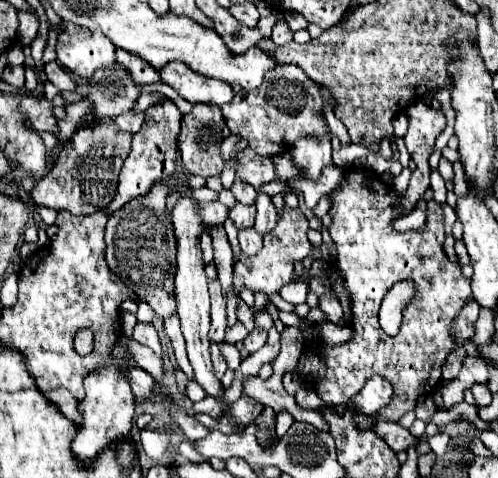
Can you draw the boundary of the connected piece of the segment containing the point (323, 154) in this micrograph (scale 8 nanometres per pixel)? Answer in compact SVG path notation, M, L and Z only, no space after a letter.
M300 138L290 150L296 168L308 180L320 180L322 170L332 166L332 148L330 138Z

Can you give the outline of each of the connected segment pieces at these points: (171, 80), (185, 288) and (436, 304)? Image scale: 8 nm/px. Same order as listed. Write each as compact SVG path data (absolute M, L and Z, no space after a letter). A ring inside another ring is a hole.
M170 62L164 70L158 70L164 84L172 86L184 100L196 104L216 104L224 106L232 102L234 90L228 82L216 78L204 78L202 74L192 74L182 62Z
M186 196L174 206L172 220L176 228L176 238L178 238L178 272L176 272L176 306L178 306L178 316L182 322L182 334L186 338L186 348L188 348L188 360L194 368L194 378L196 382L206 390L206 394L220 396L224 392L220 380L214 378L212 372L212 362L210 362L210 340L208 340L208 330L210 330L210 298L208 298L208 278L204 274L204 262L200 262L200 246L198 238L204 230L200 226L200 218L196 218L192 198Z
M410 120L408 132L404 136L406 148L412 156L412 160L416 162L416 170L412 172L410 178L410 186L404 198L400 198L394 190L390 190L386 184L377 178L376 175L370 176L350 176L345 175L344 186L336 188L332 192L332 226L330 226L330 236L336 244L338 256L336 256L336 266L342 274L344 284L350 290L352 296L352 312L354 312L354 320L352 320L352 328L354 328L354 336L352 340L348 340L346 344L338 344L338 346L324 346L326 350L326 378L318 380L314 384L314 390L318 392L318 396L328 402L328 404L346 404L358 390L362 390L362 386L366 384L368 378L372 376L382 376L386 380L390 380L390 384L394 386L394 396L392 402L384 408L382 418L384 420L400 420L402 414L406 414L408 410L414 410L418 396L434 390L436 382L440 380L440 366L444 364L448 352L452 350L452 342L454 338L450 336L450 322L452 318L458 314L458 310L462 308L462 304L472 298L472 290L470 290L470 280L462 276L458 264L450 262L448 256L442 250L442 242L444 242L444 218L442 218L442 210L440 204L430 200L428 202L428 222L422 230L408 230L408 232L396 232L392 230L392 220L398 216L398 208L408 214L410 210L416 208L416 204L420 202L422 194L426 192L426 188L430 186L430 166L428 166L428 158L430 158L430 150L428 150L428 124L436 126L434 132L442 132L446 126L446 120ZM400 280L414 280L416 282L416 296L414 300L404 308L402 312L402 328L398 332L398 336L388 336L380 322L378 322L378 308L380 302L386 294L388 288L392 288L392 284L400 282Z

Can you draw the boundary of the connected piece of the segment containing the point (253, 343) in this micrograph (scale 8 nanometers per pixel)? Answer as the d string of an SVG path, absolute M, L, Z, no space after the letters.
M252 330L244 340L242 340L242 344L244 344L244 350L248 352L248 354L252 354L252 352L256 352L256 350L260 350L262 346L264 346L264 342L266 342L266 332L262 332L262 330Z

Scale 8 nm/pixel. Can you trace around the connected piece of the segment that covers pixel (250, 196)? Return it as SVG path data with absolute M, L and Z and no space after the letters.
M236 178L234 180L234 184L232 184L232 194L236 196L236 200L238 202L244 202L244 204L252 204L254 200L256 200L256 188L252 186L252 184L248 184L248 182L242 182L240 178Z

